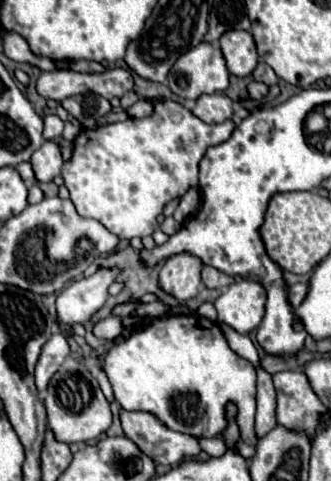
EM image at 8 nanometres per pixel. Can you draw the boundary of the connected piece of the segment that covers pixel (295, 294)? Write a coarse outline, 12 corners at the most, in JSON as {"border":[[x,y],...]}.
{"border":[[295,283],[287,289],[287,301],[293,309],[307,295],[305,283]]}

